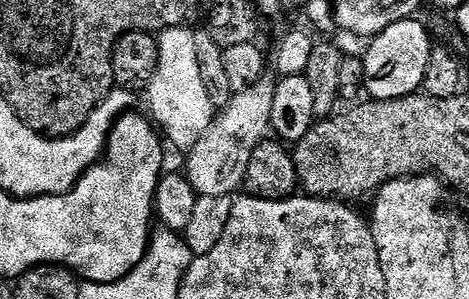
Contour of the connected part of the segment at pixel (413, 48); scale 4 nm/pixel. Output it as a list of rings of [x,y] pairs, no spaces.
[[[418,19],[392,23],[392,27],[377,33],[367,45],[370,46],[362,57],[364,67],[362,84],[365,96],[369,100],[400,99],[421,90],[424,71],[428,71],[432,42],[430,42],[429,31],[418,22]]]

